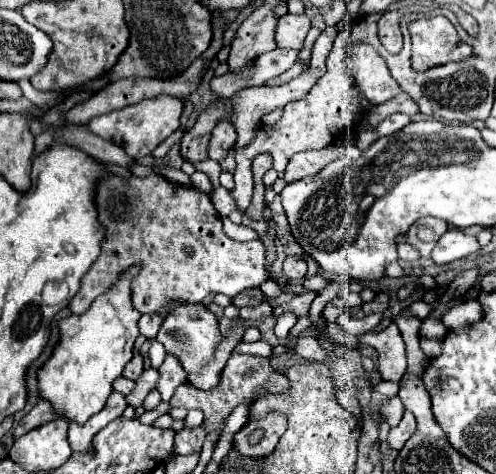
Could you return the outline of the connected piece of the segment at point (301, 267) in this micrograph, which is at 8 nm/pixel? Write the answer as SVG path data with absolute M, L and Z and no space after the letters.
M288 256L284 260L284 276L288 282L300 282L306 276L306 262L298 256Z

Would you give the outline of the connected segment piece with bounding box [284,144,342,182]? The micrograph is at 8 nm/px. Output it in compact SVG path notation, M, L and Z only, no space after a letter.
M330 144L322 150L308 150L308 152L300 152L296 154L290 164L284 170L284 180L286 182L296 182L300 178L306 176L314 176L318 174L326 164L330 164L332 160L342 156L342 146L340 144Z

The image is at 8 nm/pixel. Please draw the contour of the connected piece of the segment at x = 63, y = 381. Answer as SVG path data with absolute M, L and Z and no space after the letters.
M134 270L122 274L118 284L110 292L98 296L84 314L68 316L58 322L60 340L52 350L52 356L38 370L40 398L50 402L56 416L68 422L86 424L86 420L98 414L106 398L112 392L112 382L122 376L124 366L132 360L132 346L138 332L140 314L130 304L130 280Z

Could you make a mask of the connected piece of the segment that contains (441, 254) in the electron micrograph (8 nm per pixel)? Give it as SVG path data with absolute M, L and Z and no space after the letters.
M448 230L446 234L440 236L436 248L432 250L432 260L436 264L450 264L454 260L460 260L460 258L466 258L468 254L476 252L480 248L478 240L474 236L468 236L464 234L462 230Z

